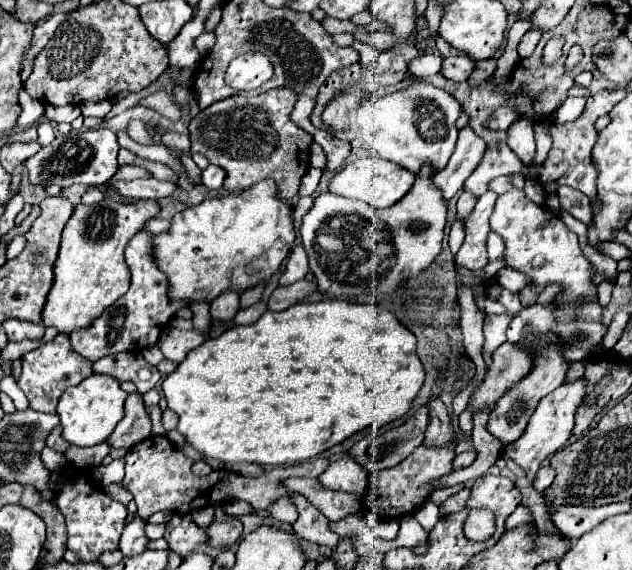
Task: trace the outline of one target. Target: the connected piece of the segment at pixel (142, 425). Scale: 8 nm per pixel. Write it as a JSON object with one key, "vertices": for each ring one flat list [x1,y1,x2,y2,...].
{"vertices":[[133,393,125,401,125,417,123,421,115,427,115,431,107,437,109,447,125,447,131,449,139,441,147,439,151,435,151,419,145,413,143,399,139,393]]}

